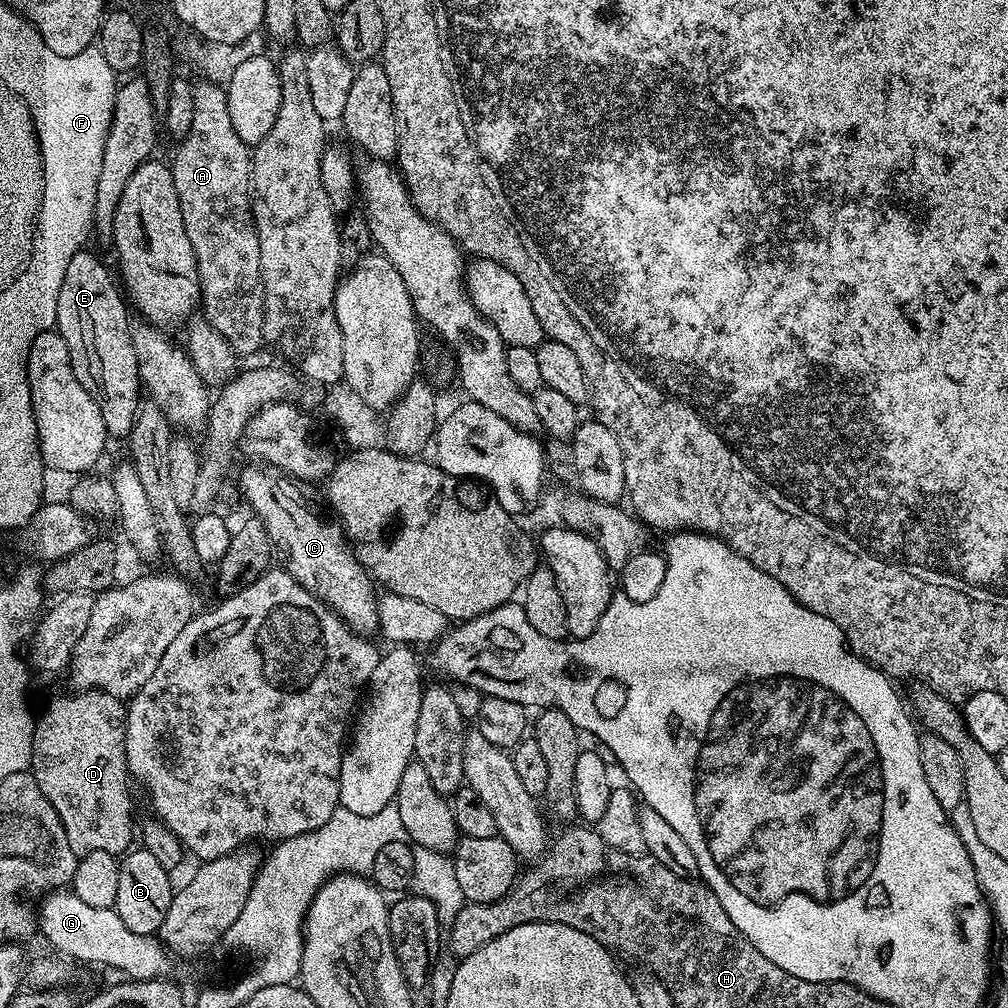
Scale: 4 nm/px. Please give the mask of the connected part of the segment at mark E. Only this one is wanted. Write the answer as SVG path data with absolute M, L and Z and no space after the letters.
M76 252L70 258L70 266L66 266L62 290L58 290L55 331L62 334L66 350L70 350L74 378L82 382L86 394L90 394L102 414L105 433L109 437L128 438L142 401L142 385L132 341L133 325L128 324L128 308L120 297L121 285L117 284L94 253Z

